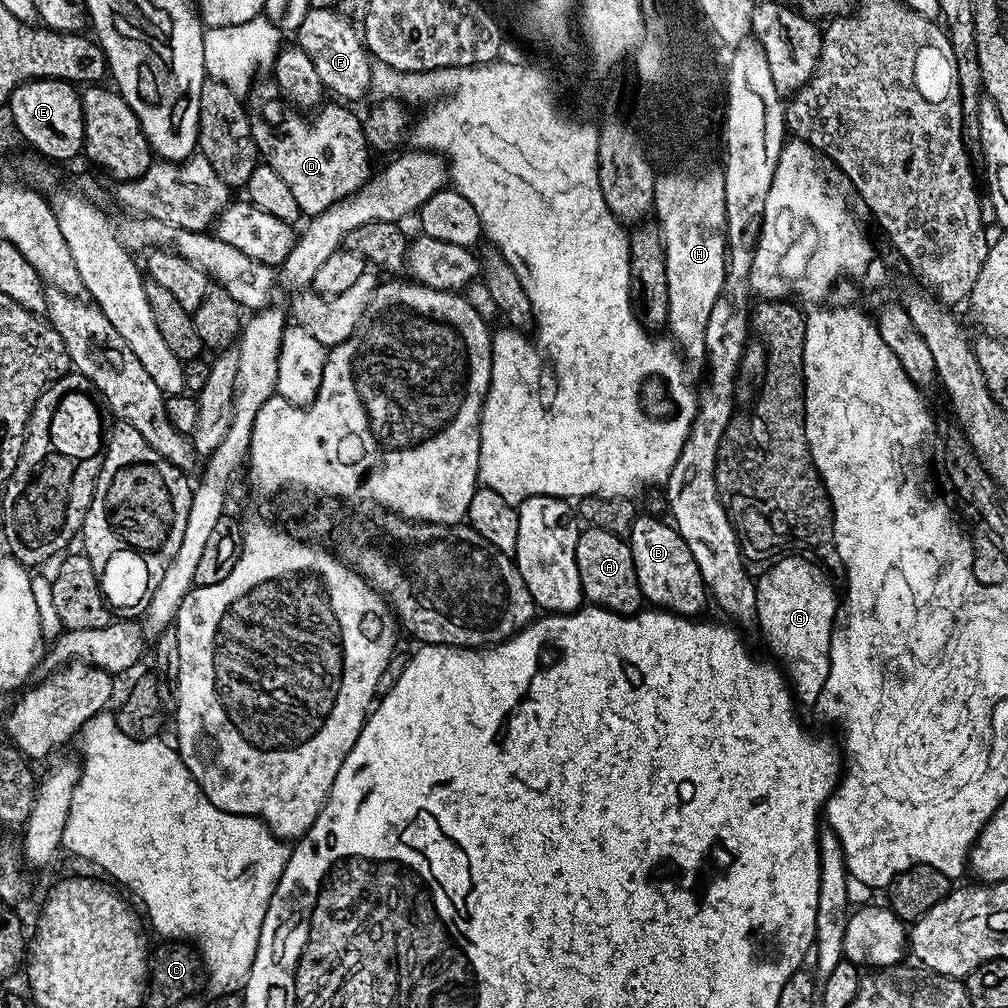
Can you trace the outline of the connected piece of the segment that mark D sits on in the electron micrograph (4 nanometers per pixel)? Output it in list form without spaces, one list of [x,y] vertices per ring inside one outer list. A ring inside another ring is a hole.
[[[254,96],[247,101],[246,107],[256,151],[268,155],[265,156],[266,163],[282,174],[305,217],[316,216],[369,182],[374,172],[373,153],[361,117],[356,117],[348,109],[351,107],[340,102],[328,102],[313,115],[317,116],[312,121],[308,121],[304,117],[307,115],[301,114],[283,99]]]

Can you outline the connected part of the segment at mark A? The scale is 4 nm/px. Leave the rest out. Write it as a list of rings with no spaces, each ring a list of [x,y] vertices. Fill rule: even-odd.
[[[585,527],[578,538],[576,565],[580,589],[589,605],[616,612],[619,616],[635,616],[645,607],[646,601],[638,586],[638,574],[634,570],[634,554],[631,543],[610,530]]]

